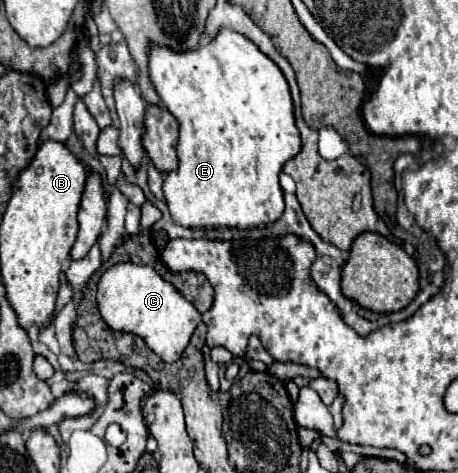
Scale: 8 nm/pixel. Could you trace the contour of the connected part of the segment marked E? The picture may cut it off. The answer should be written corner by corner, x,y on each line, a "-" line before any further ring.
221,27
221,31
213,39
209,39
207,43
199,43
195,49
177,51
173,47
149,43
149,75
151,75
151,81
153,81
159,97
161,97
161,103
179,121
179,145
177,145
179,169
171,171
163,183
165,199
167,199
173,221
183,227
239,227
239,229
247,229
247,227
267,225
267,223
273,223
275,219
279,219
283,213
283,207
285,207
283,205
283,189
279,185
279,173
281,173
283,165
301,151
301,139
299,139
299,131
297,131
295,117
293,117
293,101
291,101
289,85
287,85
281,69
251,39
247,39
239,31
233,31
231,27

